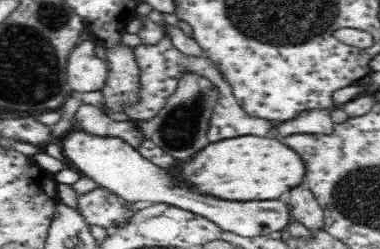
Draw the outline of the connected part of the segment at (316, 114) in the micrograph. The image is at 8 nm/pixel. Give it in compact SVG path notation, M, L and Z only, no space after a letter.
M323 109L323 111L305 111L301 115L297 115L297 119L291 119L287 123L281 123L277 127L277 133L281 137L293 135L293 133L313 133L331 135L336 124L330 118L331 109Z

